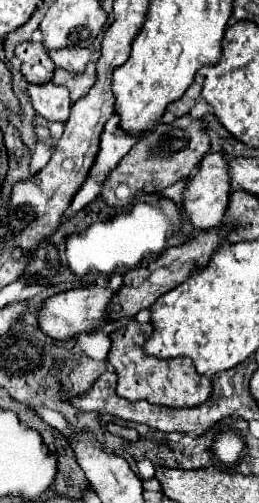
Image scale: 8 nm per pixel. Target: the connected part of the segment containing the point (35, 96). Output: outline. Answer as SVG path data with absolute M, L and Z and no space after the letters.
M44 83L44 85L28 85L30 101L38 115L48 121L68 121L72 101L68 97L68 89L62 85Z

